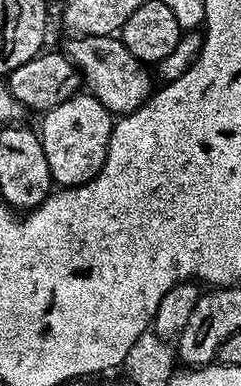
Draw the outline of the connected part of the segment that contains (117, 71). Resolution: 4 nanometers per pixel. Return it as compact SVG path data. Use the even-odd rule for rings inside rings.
M82 35L71 37L65 48L65 54L71 64L79 70L86 90L105 105L112 116L122 117L135 111L153 93L151 87L152 72L129 49L123 47L122 38L115 35L91 36ZM147 71L150 71L147 72Z

